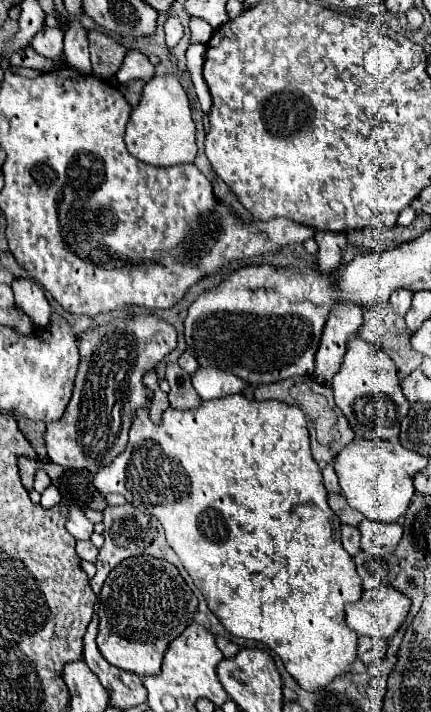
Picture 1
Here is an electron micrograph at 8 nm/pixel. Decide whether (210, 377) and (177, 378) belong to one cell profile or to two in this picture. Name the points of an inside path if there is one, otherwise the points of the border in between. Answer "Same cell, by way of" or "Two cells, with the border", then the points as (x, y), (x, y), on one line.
Two cells, with the border (191, 375), (192, 386), (194, 387), (194, 390), (196, 390), (198, 396), (200, 396), (201, 399)

